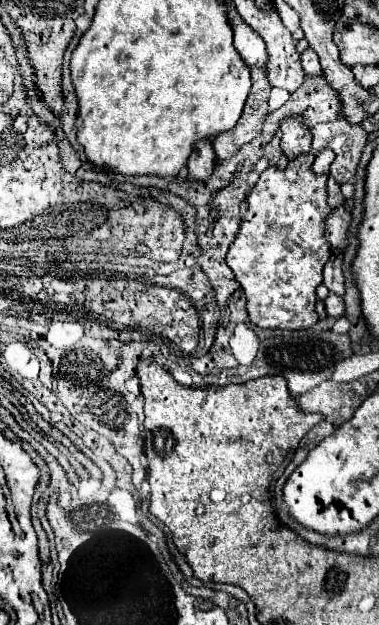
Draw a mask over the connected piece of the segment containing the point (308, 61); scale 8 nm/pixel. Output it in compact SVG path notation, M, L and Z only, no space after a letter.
M308 48L306 52L302 52L300 58L302 58L302 68L304 68L306 76L314 76L314 78L322 76L322 68L320 68L318 56L316 56L316 52L312 48Z

